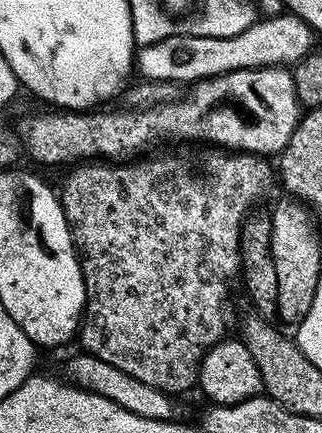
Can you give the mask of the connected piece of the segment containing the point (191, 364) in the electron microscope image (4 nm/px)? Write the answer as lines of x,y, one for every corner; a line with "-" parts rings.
187,146
184,152
163,152
160,156
147,156
132,159
130,162
79,162
70,169
71,172
63,180
63,189
58,189
57,195
59,202
63,206
63,213
67,219
67,224
71,228
71,239
75,242
75,250
79,258
79,269
83,271
83,285
87,291
87,302
83,305
83,315
81,317
81,327
77,333
78,339
83,339
82,351
89,356
101,358
101,362
109,362
109,366
117,366
117,370
125,370
125,374
129,374
132,378
137,378
137,382
141,382
150,388
156,388
168,394
178,394
177,392
187,392
190,388
194,389
199,383
199,371
201,370
201,362
205,358
208,350
217,343
218,340
224,339
228,335
227,332
227,312
223,309
223,303
227,300
227,283
231,279
238,277
241,272
240,267
240,240
242,238
242,226
248,218
249,213
256,207
254,205
266,194
271,188
271,168
273,172
273,164
270,159
253,156
249,152
232,152
214,146

